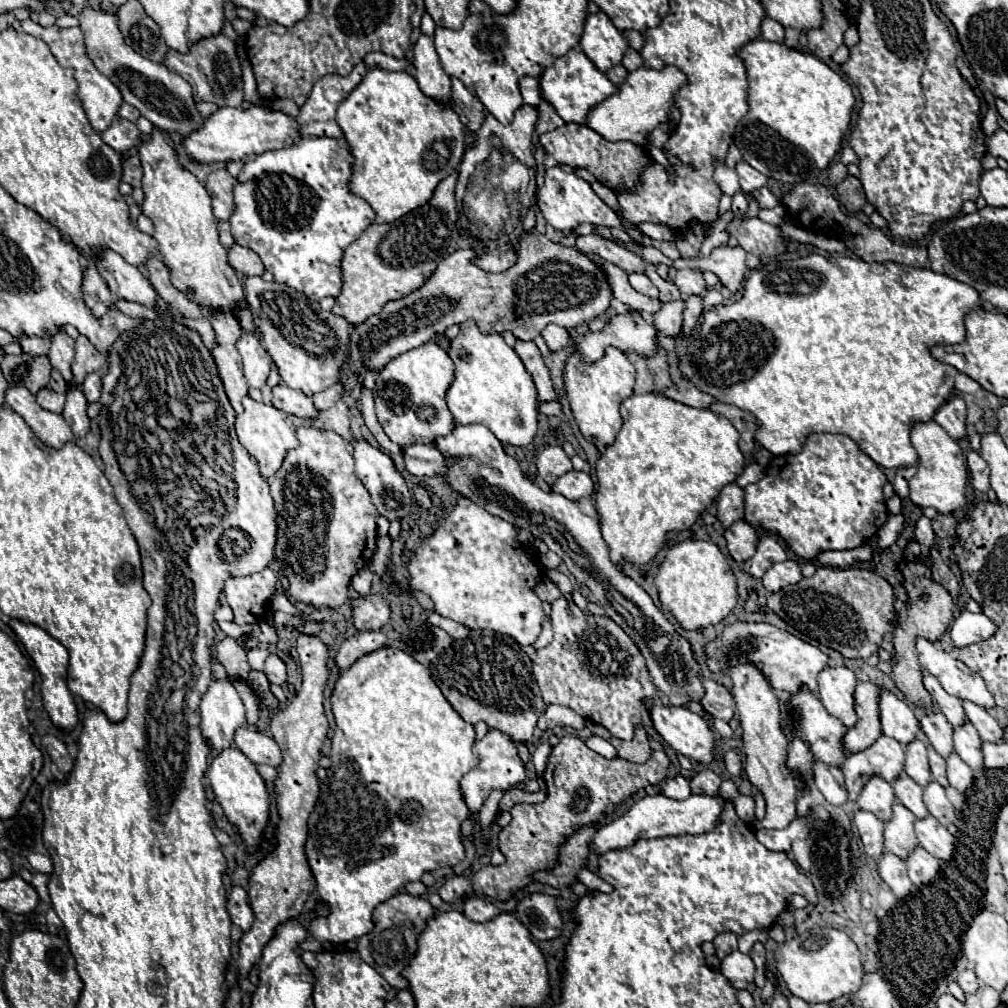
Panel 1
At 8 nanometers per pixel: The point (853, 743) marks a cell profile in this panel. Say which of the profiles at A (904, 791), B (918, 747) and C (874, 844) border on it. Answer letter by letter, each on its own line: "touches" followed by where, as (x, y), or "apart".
A: apart
B: apart
C: apart

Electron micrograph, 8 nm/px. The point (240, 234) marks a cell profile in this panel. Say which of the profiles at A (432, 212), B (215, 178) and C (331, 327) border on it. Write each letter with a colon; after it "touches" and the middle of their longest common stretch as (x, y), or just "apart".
A: touches (343, 254)
B: touches (233, 199)
C: touches (297, 291)

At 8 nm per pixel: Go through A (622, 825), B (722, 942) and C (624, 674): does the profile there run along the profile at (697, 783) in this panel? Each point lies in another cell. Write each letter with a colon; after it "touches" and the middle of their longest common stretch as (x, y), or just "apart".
A: touches (705, 794)
B: apart
C: apart

